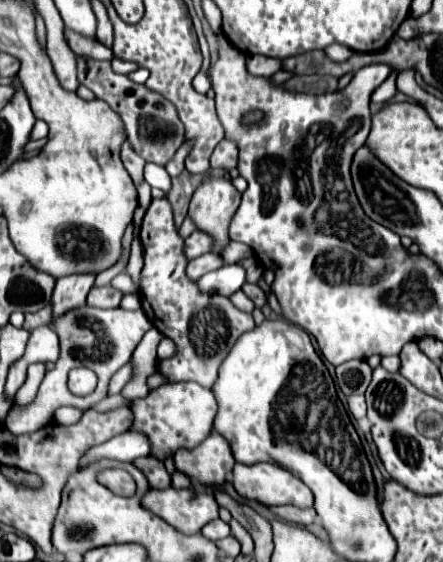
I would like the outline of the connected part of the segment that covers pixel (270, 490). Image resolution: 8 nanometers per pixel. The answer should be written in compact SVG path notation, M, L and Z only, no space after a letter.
M235 464L233 468L233 486L237 494L245 500L257 500L265 506L281 506L281 504L291 504L297 508L311 508L313 506L313 496L311 490L289 470L275 466L275 464Z

